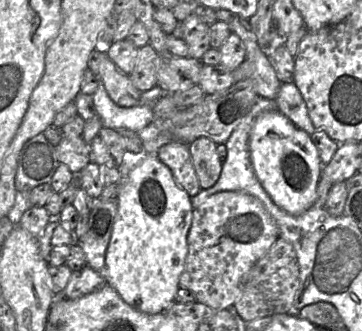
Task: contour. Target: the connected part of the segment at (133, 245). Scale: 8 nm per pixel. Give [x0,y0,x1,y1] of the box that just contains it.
[100,155,192,314]

